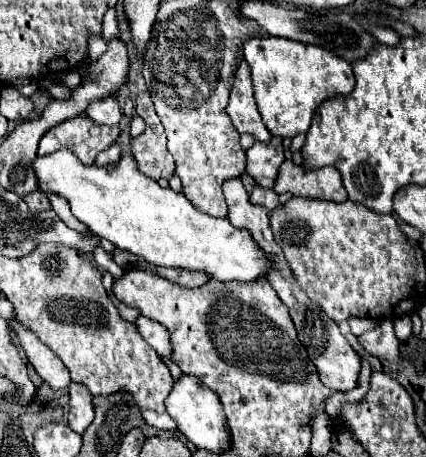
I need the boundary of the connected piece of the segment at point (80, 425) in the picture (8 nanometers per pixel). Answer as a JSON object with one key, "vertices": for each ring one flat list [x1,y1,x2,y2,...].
{"vertices":[[71,383,69,385,69,397,71,397,71,409,69,409,69,427,75,433,83,433,93,419,93,403,91,403,91,393,87,391,85,385]]}

